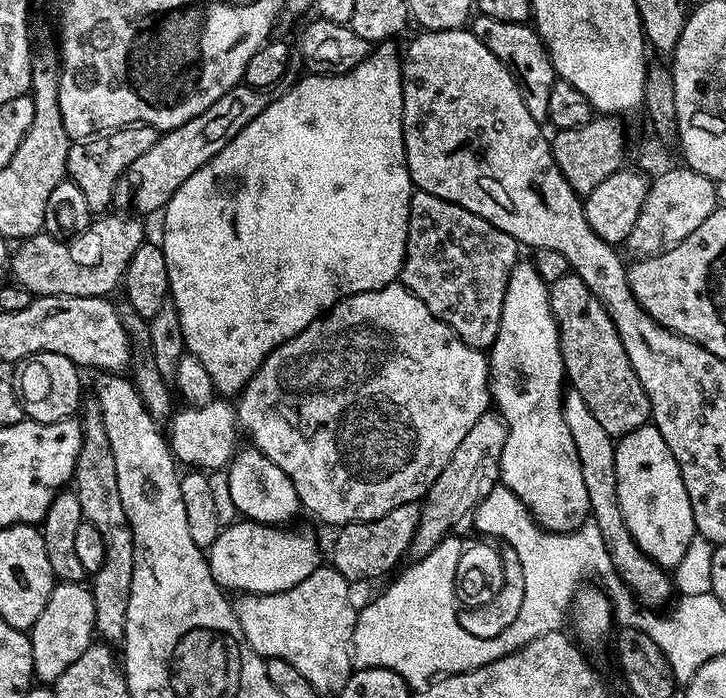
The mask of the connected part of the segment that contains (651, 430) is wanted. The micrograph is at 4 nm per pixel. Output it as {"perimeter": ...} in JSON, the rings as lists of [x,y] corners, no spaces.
{"perimeter":[[[646,423],[641,428],[635,428],[630,434],[619,437],[616,446],[616,477],[618,506],[622,510],[626,530],[630,532],[636,545],[659,568],[676,569],[678,562],[682,562],[682,554],[686,554],[686,546],[690,546],[690,542],[698,533],[694,522],[694,510],[690,510],[690,494],[686,494],[678,462],[674,462],[674,454],[670,454],[670,446],[666,446],[666,438],[658,434],[655,424]]]}

